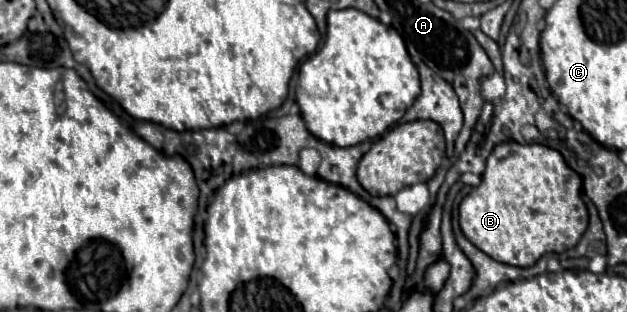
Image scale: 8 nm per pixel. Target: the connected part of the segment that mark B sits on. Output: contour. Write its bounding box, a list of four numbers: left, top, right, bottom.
[458,144,588,268]

